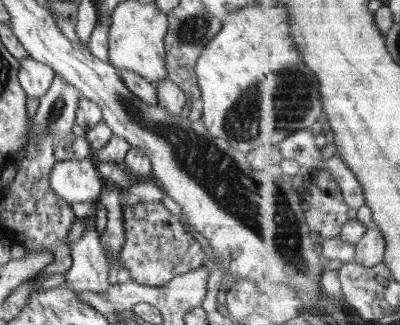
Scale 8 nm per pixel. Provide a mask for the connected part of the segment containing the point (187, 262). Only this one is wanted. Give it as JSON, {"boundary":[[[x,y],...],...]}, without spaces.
{"boundary":[[[136,201],[133,205],[127,205],[126,203],[125,214],[124,205],[122,205],[122,211],[125,243],[121,247],[119,256],[126,272],[130,273],[130,277],[134,281],[142,285],[160,287],[174,278],[175,275],[186,274],[204,263],[208,252],[205,244],[196,234],[190,232],[178,216],[172,214],[162,202]]]}

